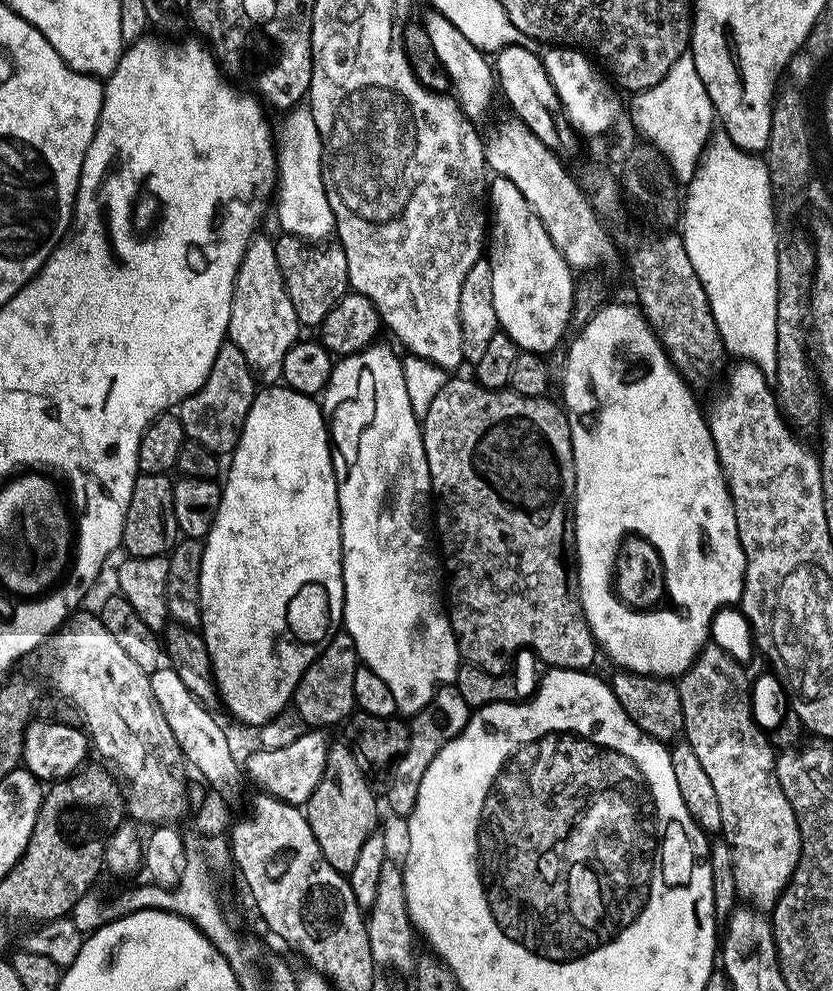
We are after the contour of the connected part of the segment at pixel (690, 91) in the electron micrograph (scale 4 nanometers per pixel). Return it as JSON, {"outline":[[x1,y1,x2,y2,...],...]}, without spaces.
{"outline":[[685,53,666,72,657,86,631,97,628,115,637,133,640,133,671,166,679,185,686,186,696,174,696,165,711,139,716,122,713,103,710,102,702,80,698,78,693,58]]}

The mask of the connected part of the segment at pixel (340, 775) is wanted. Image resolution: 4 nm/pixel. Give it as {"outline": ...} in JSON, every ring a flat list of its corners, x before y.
{"outline":[[344,742,333,743,326,754,326,770,306,805,310,830,314,830,314,838,318,838,322,854,326,854,326,862,345,874,352,869,358,853,362,851,362,842,377,831,376,796,368,780,351,747]]}

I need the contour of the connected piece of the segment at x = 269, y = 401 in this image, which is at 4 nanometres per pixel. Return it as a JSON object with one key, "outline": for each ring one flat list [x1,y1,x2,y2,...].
{"outline":[[264,386,259,389,254,398,254,402,250,406,250,414,246,414,246,422,242,426,242,434,238,438,238,446,230,453,232,465,227,465,226,476,228,472,228,481,223,481,222,491,220,493,220,505,218,506,218,514,214,518,214,526,208,531,206,539,203,541,204,553,202,554,202,578,200,579,200,628,208,653,212,659,212,673,216,679,216,689,220,692,220,699,223,707,229,708,238,719,244,724,253,724,259,726,268,720,285,711,289,707,290,701,296,695,296,687,302,678,302,674,313,662,316,661,316,655,320,653,320,649,324,647,326,641,341,631,342,621,344,619,344,551,342,550,342,538,340,537,340,507,338,506,338,490,336,489,336,471,332,465,332,445,328,435,328,425,326,423,326,413,319,403,313,397,295,392,294,389,287,386]]}

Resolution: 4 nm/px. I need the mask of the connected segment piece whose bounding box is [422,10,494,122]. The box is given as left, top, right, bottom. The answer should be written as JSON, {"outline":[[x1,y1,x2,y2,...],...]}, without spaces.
{"outline":[[428,10,422,17,422,23,426,34,430,34,430,42,438,54,438,62,442,62,446,70,456,103,469,120,479,122,492,104,492,92,494,96,494,68,489,57,476,48,474,42,470,42,470,38,466,38,466,34,462,34,462,30,458,30,458,26,454,26,441,12]]}

